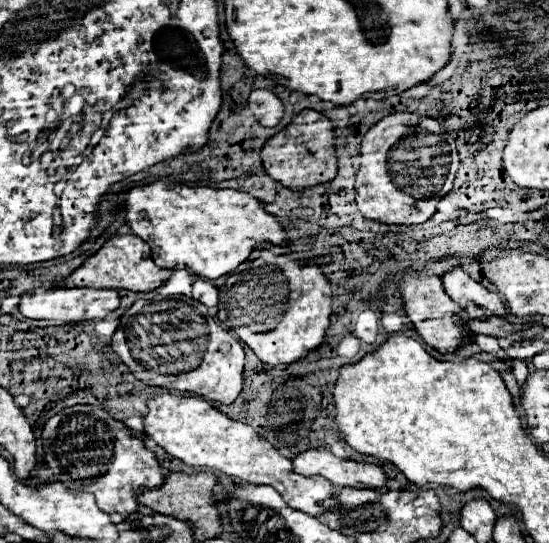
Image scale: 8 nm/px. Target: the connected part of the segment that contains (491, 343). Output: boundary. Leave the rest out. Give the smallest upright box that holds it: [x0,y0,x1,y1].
[474,334,512,368]

